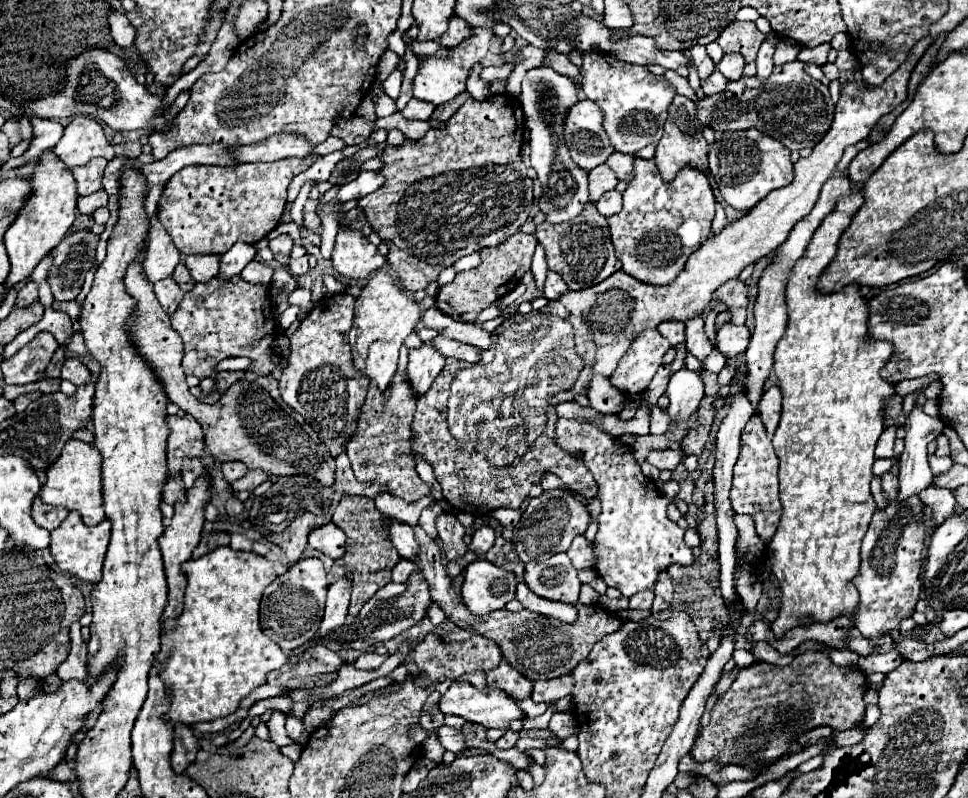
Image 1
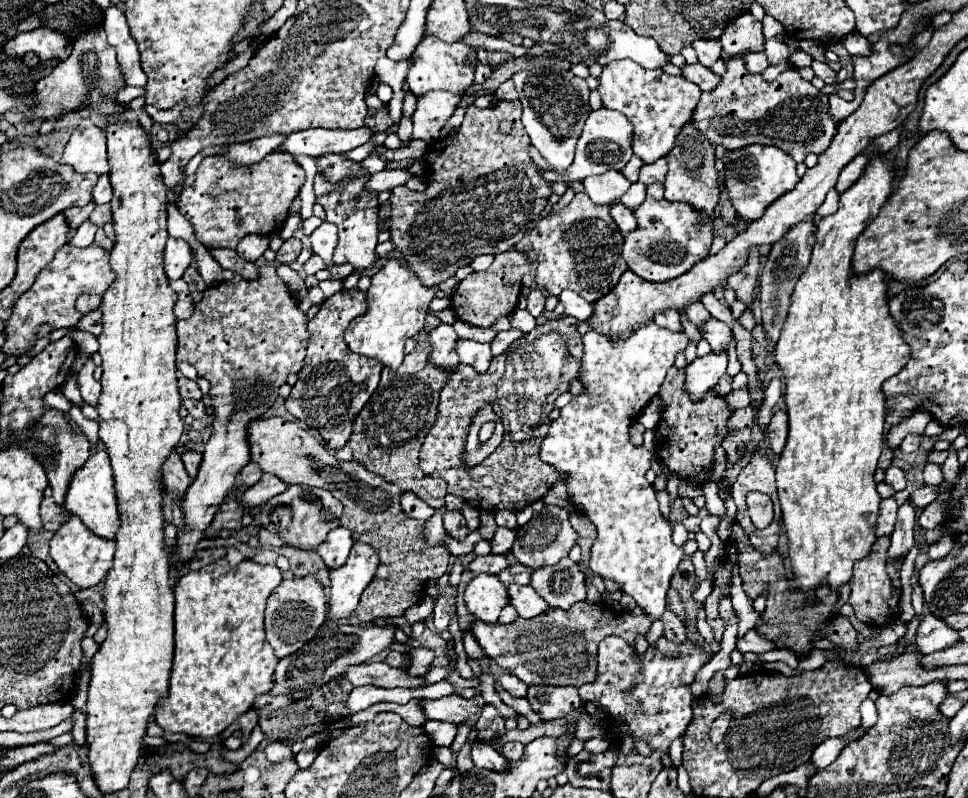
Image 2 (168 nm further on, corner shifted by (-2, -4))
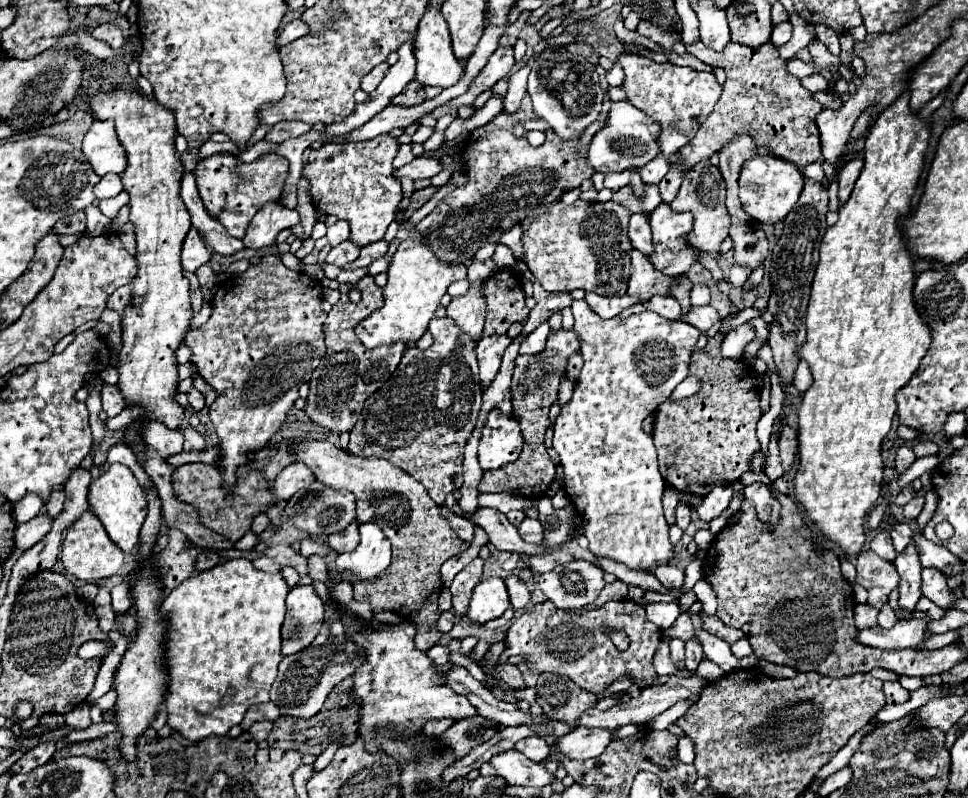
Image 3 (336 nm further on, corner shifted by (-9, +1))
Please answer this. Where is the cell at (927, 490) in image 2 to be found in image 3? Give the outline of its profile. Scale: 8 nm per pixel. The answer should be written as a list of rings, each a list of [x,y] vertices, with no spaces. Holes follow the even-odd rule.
[[[915,496],[907,506],[903,506],[903,514],[905,514],[905,518],[917,518],[919,516],[919,512],[923,510],[923,498],[921,496]]]

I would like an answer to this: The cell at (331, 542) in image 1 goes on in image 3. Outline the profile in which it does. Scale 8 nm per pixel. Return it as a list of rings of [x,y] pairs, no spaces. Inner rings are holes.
[[[351,522],[351,526],[347,526],[343,532],[331,534],[327,542],[335,552],[351,552],[351,550],[355,550],[355,546],[359,544],[359,524]]]

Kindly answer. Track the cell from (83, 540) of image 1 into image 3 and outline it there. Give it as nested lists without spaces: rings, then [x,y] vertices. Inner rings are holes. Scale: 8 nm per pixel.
[[[87,510],[65,532],[63,546],[61,546],[61,562],[63,562],[63,568],[67,570],[67,574],[75,576],[77,580],[97,582],[97,580],[117,574],[117,570],[123,566],[123,552],[119,550],[119,546],[115,546],[111,542],[111,538],[103,530],[103,524],[99,522],[99,518],[95,518],[95,514],[91,514],[91,510]]]

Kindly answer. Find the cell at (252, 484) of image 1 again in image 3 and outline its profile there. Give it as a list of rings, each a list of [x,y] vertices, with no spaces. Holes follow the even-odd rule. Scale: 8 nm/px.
[[[295,462],[293,466],[287,466],[273,482],[273,494],[281,500],[289,500],[297,490],[307,488],[315,480],[313,472],[303,464]]]

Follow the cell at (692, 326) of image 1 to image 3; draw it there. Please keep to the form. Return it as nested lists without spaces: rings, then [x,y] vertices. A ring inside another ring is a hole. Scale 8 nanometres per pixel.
[[[693,284],[693,288],[691,288],[691,304],[693,306],[709,304],[709,288],[705,284]]]

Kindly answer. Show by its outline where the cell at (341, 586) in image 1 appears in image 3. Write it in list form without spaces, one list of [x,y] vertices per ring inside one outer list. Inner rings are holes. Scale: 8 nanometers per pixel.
[[[365,522],[359,524],[361,542],[349,554],[339,554],[335,560],[335,570],[341,574],[345,570],[353,572],[359,578],[375,578],[379,576],[391,562],[391,542],[385,538],[383,530],[373,524]]]

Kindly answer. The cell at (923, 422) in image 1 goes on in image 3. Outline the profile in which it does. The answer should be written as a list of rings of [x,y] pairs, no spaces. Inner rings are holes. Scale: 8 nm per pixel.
[[[913,544],[907,546],[903,554],[897,556],[893,562],[899,572],[899,612],[915,612],[915,606],[921,598],[921,562]]]

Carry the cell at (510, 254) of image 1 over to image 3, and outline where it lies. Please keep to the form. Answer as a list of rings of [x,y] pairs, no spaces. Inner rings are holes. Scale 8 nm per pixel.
[[[509,268],[499,270],[489,278],[483,286],[483,294],[489,308],[483,336],[505,334],[511,324],[521,322],[529,314],[521,290],[521,278]]]

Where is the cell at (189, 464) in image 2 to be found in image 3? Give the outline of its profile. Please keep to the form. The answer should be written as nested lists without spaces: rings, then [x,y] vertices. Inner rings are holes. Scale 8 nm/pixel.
[[[183,428],[181,432],[183,432],[183,436],[185,436],[185,442],[183,442],[183,450],[185,450],[185,452],[203,450],[203,448],[205,448],[205,440],[203,440],[203,436],[201,436],[195,428]]]

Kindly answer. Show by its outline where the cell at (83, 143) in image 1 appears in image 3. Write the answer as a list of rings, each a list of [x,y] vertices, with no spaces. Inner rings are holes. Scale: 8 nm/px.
[[[95,120],[83,140],[83,154],[91,162],[95,174],[105,176],[109,172],[123,174],[127,168],[127,154],[115,134],[115,122]]]

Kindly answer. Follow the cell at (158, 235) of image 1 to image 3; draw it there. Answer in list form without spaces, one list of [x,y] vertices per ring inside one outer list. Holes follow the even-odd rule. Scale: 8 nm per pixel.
[[[195,228],[189,230],[185,244],[183,244],[183,254],[181,254],[181,264],[183,270],[195,272],[199,266],[207,264],[213,256],[213,250],[203,242],[203,238],[199,236],[199,232]]]

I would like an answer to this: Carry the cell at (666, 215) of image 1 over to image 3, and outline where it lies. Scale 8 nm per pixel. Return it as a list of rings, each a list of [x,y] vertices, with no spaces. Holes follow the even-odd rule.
[[[661,204],[651,214],[653,246],[655,254],[651,256],[653,266],[665,276],[681,276],[697,260],[697,250],[687,242],[687,234],[693,226],[691,214],[677,214],[669,204]]]

